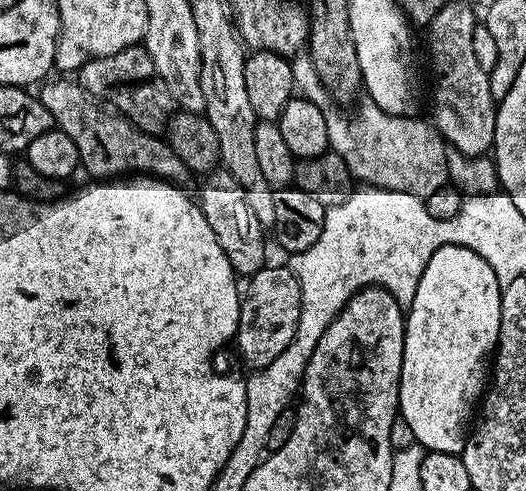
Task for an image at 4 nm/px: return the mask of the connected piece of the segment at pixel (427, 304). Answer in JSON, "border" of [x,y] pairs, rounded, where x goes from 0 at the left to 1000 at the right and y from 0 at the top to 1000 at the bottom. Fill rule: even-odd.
{"border":[[[844,499],[829,507],[829,515],[814,523],[814,540],[806,540],[798,580],[791,580],[791,605],[783,605],[783,621],[768,642],[772,676],[757,778],[757,835],[760,851],[776,857],[789,904],[810,919],[876,929],[886,912],[890,872],[928,786],[928,733],[947,705],[954,587],[935,540],[888,503]]]}

